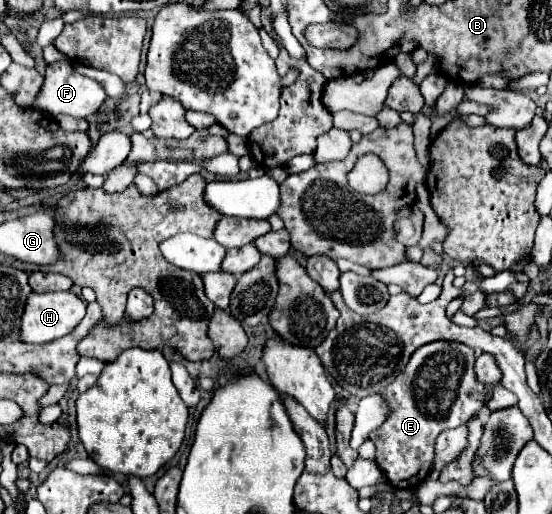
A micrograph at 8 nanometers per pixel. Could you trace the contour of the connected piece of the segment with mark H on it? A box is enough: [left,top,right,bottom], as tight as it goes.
[21,292,87,344]

